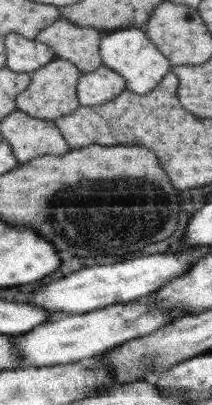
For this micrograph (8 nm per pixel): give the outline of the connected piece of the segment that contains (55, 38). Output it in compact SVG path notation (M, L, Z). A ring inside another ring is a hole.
M59 19L35 36L35 41L55 50L56 58L67 59L82 73L102 66L99 46L103 33L92 27L81 27Z

